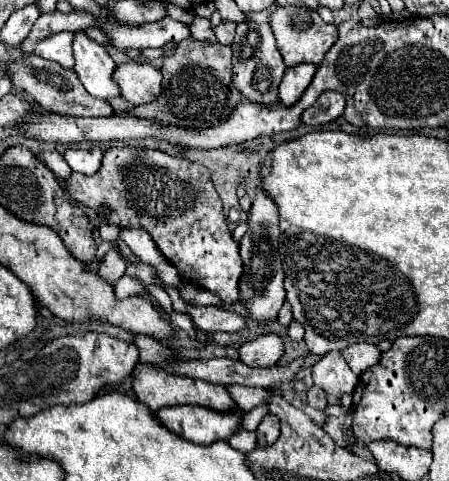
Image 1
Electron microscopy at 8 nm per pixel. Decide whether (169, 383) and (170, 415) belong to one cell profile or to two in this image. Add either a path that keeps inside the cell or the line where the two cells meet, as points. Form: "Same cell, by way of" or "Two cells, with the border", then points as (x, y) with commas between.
Two cells, with the border (152, 412), (156, 412), (159, 408), (164, 408), (165, 406), (176, 405), (204, 406), (205, 408), (222, 413), (238, 409)

